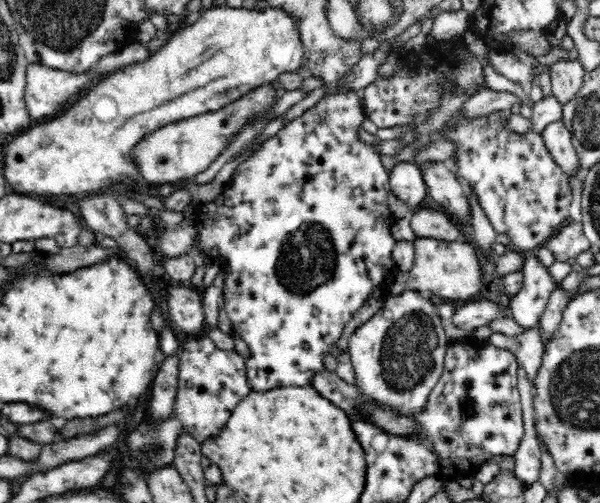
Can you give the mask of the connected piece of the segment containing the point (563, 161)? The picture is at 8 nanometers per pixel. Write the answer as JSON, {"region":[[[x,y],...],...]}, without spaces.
{"region":[[[562,120],[548,124],[542,130],[542,137],[553,160],[569,176],[581,174],[584,170],[572,143],[572,136]]]}

